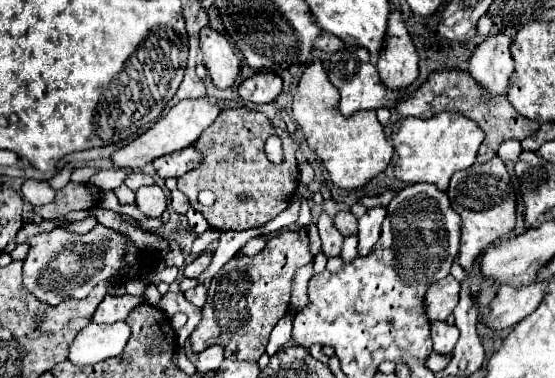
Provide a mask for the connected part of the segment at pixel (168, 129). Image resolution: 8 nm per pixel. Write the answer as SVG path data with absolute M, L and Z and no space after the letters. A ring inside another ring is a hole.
M196 98L196 100L180 100L176 106L172 106L168 110L168 114L164 118L160 118L150 130L146 130L142 136L138 136L134 142L130 142L128 146L116 150L112 154L112 164L116 168L144 168L146 164L154 162L156 158L182 150L190 144L194 144L198 140L198 136L202 134L202 130L206 130L218 116L220 108L218 104L212 104L208 98Z

